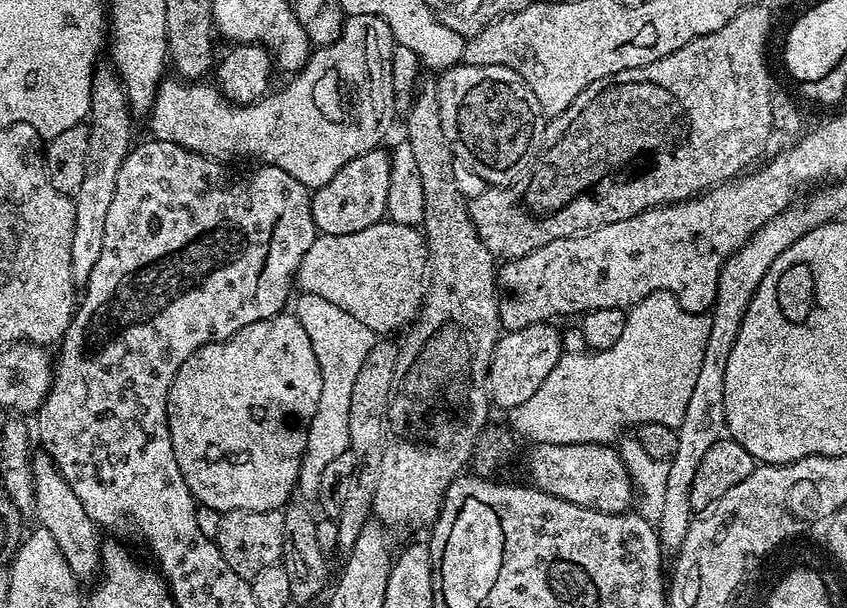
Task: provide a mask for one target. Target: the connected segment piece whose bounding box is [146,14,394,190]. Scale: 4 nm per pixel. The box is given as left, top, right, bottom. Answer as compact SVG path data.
M358 14L357 16L348 16L341 27L341 36L332 45L317 47L315 51L309 55L307 62L299 72L291 77L292 80L285 86L281 92L275 90L269 91L260 97L259 100L253 100L251 104L242 104L234 106L232 101L225 100L220 94L219 88L208 82L188 82L179 78L164 78L160 82L160 88L156 92L156 97L152 103L152 110L146 117L146 123L153 137L158 140L172 142L178 146L182 146L188 152L197 152L199 156L210 156L213 160L221 162L231 161L231 156L237 156L240 160L256 160L257 165L267 166L269 168L281 168L286 170L286 174L290 174L290 178L298 178L298 182L305 184L309 190L315 190L326 186L326 182L330 182L330 178L334 178L334 174L338 174L338 170L342 170L342 166L346 166L346 162L350 162L354 158L358 158L362 154L366 154L371 148L381 147L384 135L388 132L388 127L392 124L392 116L394 117L394 86L390 82L390 62L392 61L392 49L394 41L392 39L392 31L388 23L380 16L371 16L370 14Z

